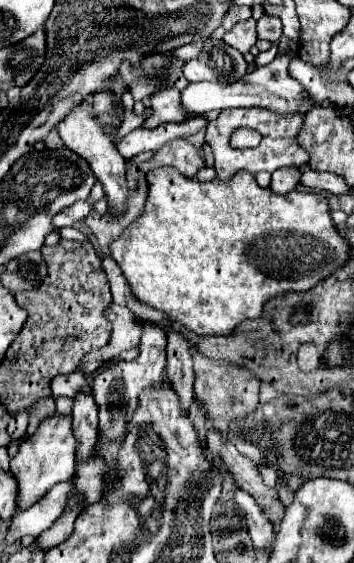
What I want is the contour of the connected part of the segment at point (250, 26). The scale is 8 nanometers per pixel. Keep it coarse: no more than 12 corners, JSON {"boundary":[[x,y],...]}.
{"boundary":[[238,22],[224,34],[224,42],[240,52],[256,44],[256,22]]}

